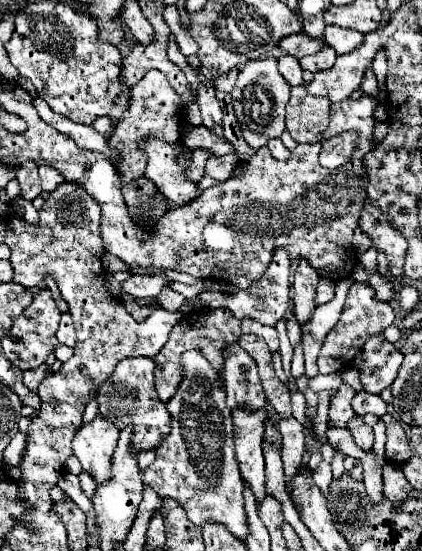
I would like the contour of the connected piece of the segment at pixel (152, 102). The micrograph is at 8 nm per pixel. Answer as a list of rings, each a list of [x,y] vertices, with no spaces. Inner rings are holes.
[[[150,71],[146,73],[146,79],[138,81],[132,87],[130,93],[130,109],[128,113],[124,113],[112,135],[110,135],[110,145],[114,145],[116,149],[122,151],[122,165],[120,165],[120,173],[124,181],[132,181],[144,175],[146,169],[146,157],[136,149],[140,139],[146,137],[158,137],[164,139],[168,143],[176,143],[180,141],[180,119],[184,115],[184,105],[178,99],[178,95],[174,93],[174,89],[170,87],[168,79],[164,79],[162,71]]]

